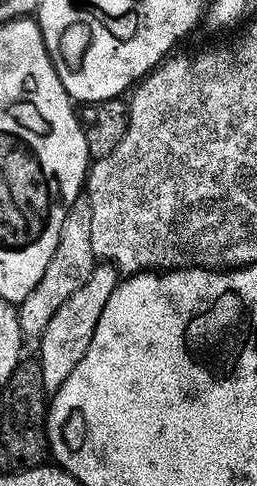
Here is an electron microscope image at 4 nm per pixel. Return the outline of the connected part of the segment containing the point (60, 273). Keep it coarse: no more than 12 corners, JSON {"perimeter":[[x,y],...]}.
{"perimeter":[[91,206],[63,218],[59,246],[17,308],[38,338],[55,310],[91,278]]}

